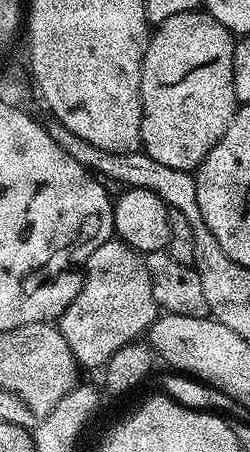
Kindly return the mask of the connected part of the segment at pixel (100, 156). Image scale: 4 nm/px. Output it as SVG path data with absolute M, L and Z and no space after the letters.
M61 124L50 126L48 137L54 141L54 145L61 148L71 162L78 163L79 167L85 168L95 175L108 176L124 188L156 192L156 196L160 196L169 209L190 214L190 218L194 218L194 214L198 214L200 211L200 204L196 204L196 184L194 183L194 174L191 171L168 168L168 164L160 164L157 160L152 160L152 156L148 156L141 149L132 152L101 150L96 148L96 144L88 144L88 140L80 140L80 136L76 136L71 130L65 130Z

